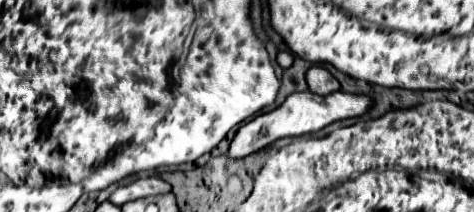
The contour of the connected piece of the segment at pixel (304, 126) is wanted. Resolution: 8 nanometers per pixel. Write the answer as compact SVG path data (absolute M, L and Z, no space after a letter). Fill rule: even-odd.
M291 93L277 109L269 111L269 113L263 113L263 115L257 115L255 119L251 119L249 123L245 123L231 147L229 147L229 157L231 159L241 159L241 157L247 157L267 145L271 145L273 141L281 139L281 137L295 137L295 135L305 135L305 133L315 133L323 127L327 127L329 123L333 121L341 121L341 119L349 119L349 117L359 117L363 115L367 109L371 107L371 99L369 97L363 97L363 95L349 95L349 93L331 93L327 97L321 97L321 95L315 95L315 93Z

